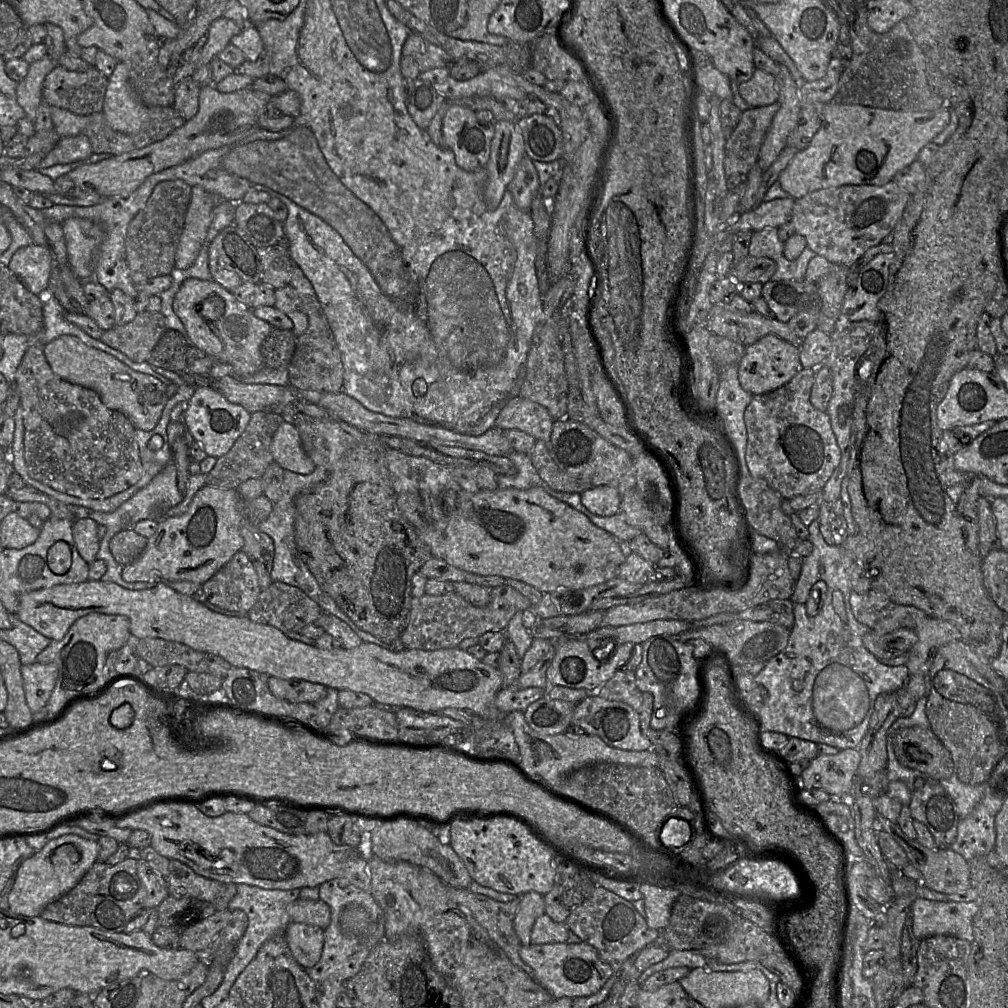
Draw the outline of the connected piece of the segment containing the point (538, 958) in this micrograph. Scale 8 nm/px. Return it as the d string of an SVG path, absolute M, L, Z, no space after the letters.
M585 942L521 945L519 956L531 968L534 980L552 998L590 996L614 975L611 966L600 959L594 947Z

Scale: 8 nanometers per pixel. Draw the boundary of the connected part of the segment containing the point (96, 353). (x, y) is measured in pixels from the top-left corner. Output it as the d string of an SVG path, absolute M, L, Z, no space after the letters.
M62 335L50 341L44 347L44 355L56 375L97 392L105 406L122 412L136 429L150 431L156 427L170 398L167 385L159 379L137 372L114 356L87 346L71 335Z

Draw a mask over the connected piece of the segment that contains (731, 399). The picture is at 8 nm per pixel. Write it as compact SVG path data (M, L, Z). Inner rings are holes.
M737 364L730 365L720 371L716 397L717 416L724 433L739 452L744 476L751 475L745 461L747 429L744 422L744 412L753 396L741 387L738 380Z

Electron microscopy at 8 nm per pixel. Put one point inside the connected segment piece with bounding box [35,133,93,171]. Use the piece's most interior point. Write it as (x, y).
(70, 149)

